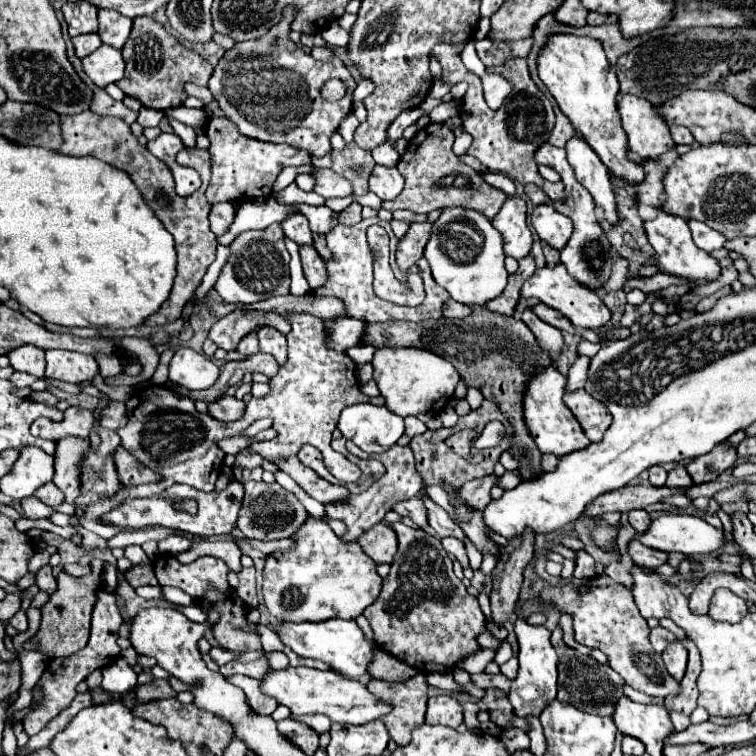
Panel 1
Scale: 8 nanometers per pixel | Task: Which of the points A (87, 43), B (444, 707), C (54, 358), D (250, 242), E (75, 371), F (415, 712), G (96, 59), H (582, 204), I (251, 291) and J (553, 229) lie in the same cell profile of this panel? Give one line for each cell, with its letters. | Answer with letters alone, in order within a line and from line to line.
A
B
C E
D I
F
G
H
J

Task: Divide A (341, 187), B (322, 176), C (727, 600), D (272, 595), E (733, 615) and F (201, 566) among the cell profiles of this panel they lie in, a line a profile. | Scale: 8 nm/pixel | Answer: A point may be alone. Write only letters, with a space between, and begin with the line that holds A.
A B
C E
D
F

